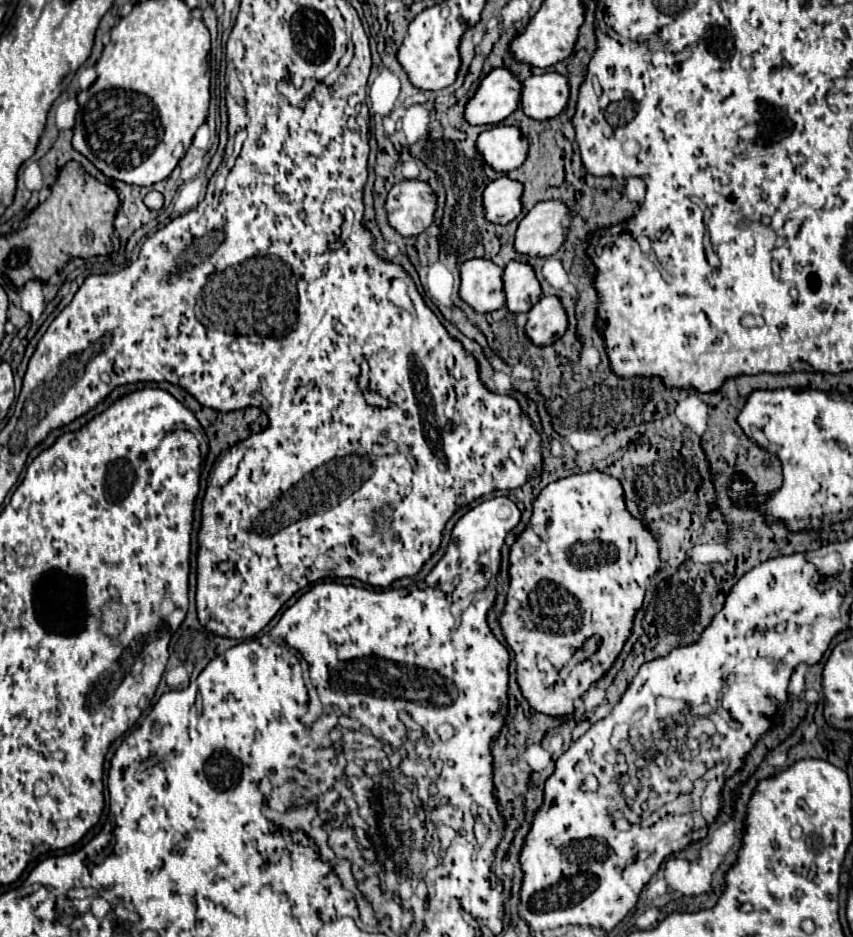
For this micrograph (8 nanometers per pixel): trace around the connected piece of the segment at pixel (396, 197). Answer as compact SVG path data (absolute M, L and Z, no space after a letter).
M412 179L396 183L386 199L390 225L404 237L420 235L434 221L438 195L428 181Z

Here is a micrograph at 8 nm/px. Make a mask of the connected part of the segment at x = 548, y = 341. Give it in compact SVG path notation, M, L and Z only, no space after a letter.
M556 295L542 297L532 309L526 323L526 333L534 345L552 345L568 329L568 315Z

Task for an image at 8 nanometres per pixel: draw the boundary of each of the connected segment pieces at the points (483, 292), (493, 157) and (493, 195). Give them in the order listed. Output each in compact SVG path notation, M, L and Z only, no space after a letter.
M470 259L460 265L460 297L478 313L496 311L506 305L502 267L486 259Z
M494 125L480 133L476 145L484 161L502 173L518 169L528 157L528 139L524 139L520 127Z
M500 177L484 189L486 219L492 223L506 225L522 213L524 185L510 177Z

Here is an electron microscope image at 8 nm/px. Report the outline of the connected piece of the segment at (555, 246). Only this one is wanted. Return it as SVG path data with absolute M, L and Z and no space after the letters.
M542 201L518 223L516 251L530 257L554 255L568 237L572 211L564 201Z

